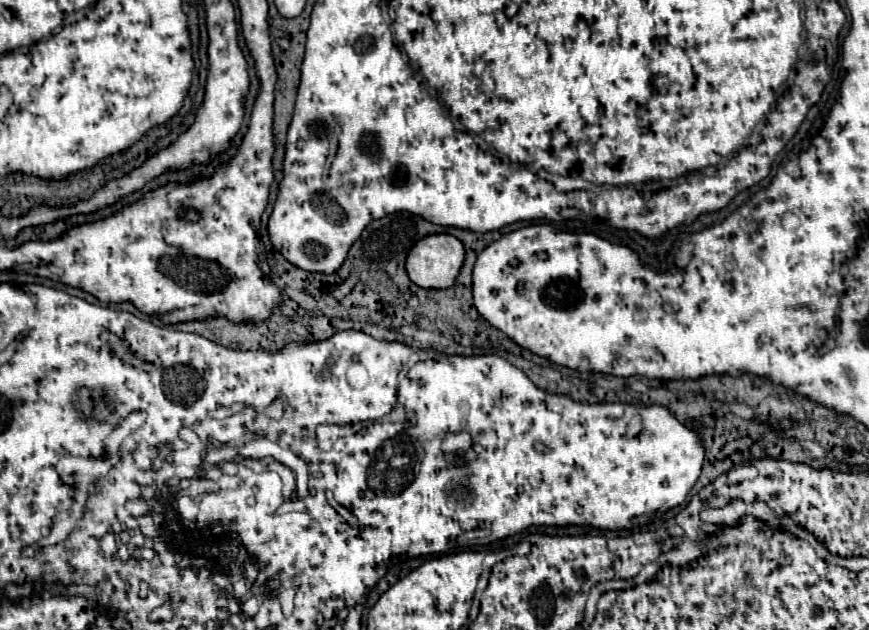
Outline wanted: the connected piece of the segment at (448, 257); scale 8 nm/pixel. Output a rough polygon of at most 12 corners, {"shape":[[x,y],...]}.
{"shape":[[431,234],[411,248],[405,270],[421,288],[449,288],[463,244]]}

